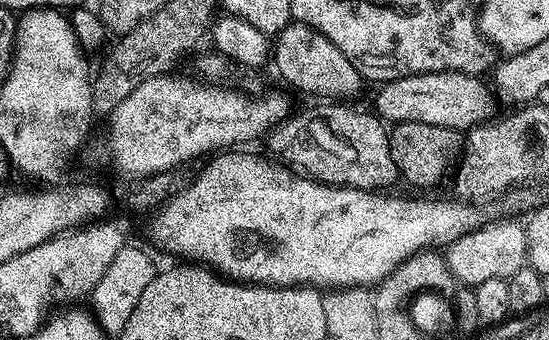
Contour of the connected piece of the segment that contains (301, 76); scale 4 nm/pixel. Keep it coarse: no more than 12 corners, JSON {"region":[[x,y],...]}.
{"region":[[312,27],[277,34],[272,65],[294,89],[346,103],[364,78]]}

